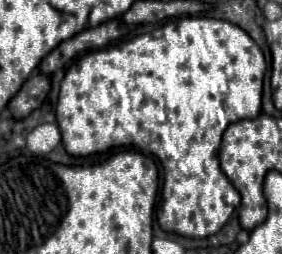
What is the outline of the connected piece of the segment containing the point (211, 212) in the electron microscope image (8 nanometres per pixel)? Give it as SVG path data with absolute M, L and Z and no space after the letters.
M206 16L170 20L155 34L143 34L129 42L89 52L67 70L57 102L57 124L63 146L75 158L130 146L157 156L165 168L163 210L156 214L159 226L165 232L189 238L213 236L229 220L237 202L241 202L235 186L219 170L217 152L221 136L231 122L259 116L263 76L263 52L239 26Z

